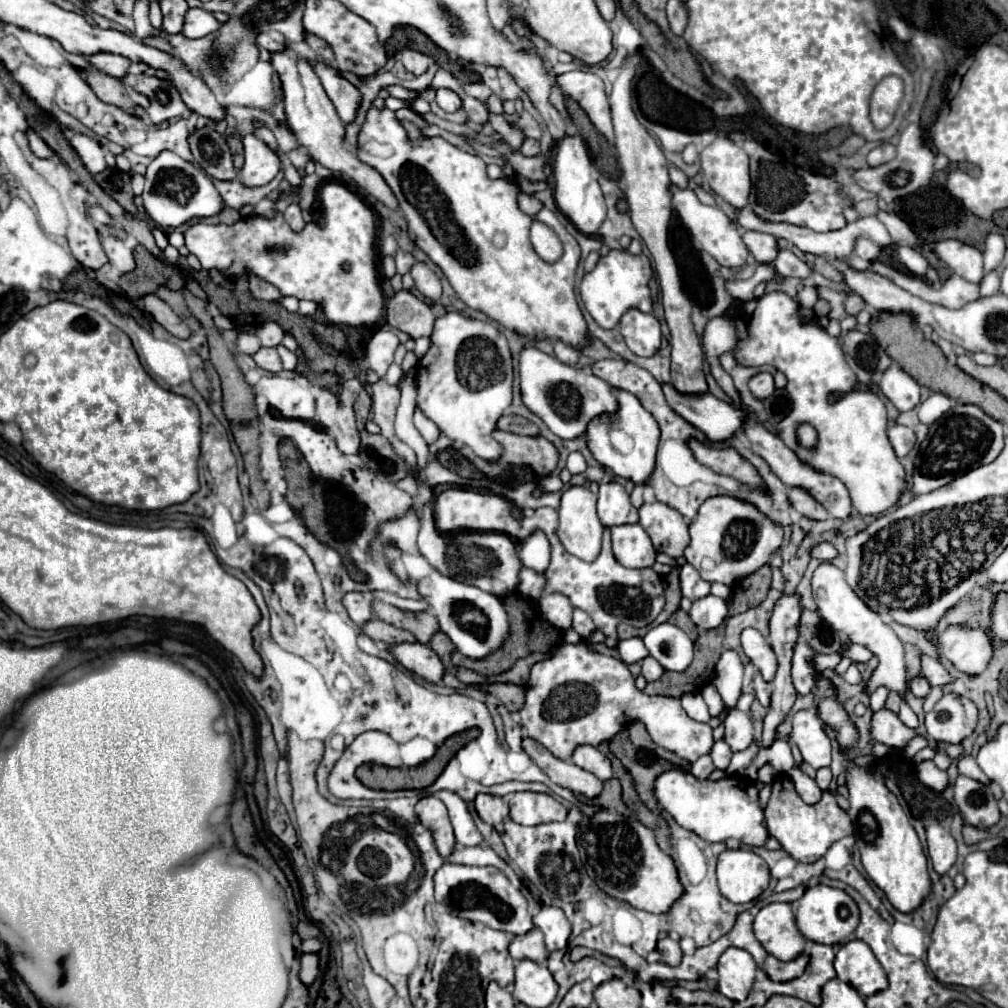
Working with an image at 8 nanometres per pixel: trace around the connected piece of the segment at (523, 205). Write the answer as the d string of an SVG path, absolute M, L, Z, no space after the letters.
M520 193L520 197L518 197L518 203L520 203L520 209L522 211L540 211L542 209L542 203L540 201L536 201L536 199L528 199L530 195L526 195L526 193Z

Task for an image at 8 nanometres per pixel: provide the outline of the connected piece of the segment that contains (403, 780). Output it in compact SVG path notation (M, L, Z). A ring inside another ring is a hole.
M478 729L462 731L442 743L436 755L414 767L414 769L390 769L382 765L362 765L356 769L356 779L370 789L384 789L384 791L398 791L398 789L426 789L430 787L436 777L444 771L448 761L476 737Z

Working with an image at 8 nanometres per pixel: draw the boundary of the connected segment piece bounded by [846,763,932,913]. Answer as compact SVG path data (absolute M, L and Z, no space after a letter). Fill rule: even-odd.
M854 763L846 771L850 791L848 815L854 823L854 835L862 855L862 865L868 877L886 893L894 909L902 913L912 913L918 909L918 903L924 903L932 893L928 859L924 855L922 843L914 827L910 825L906 813L902 811L898 799L886 789L884 783L872 779L866 769Z

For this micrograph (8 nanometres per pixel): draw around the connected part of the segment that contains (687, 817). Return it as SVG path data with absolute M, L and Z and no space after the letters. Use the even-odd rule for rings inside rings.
M676 769L664 771L654 783L654 797L662 809L666 809L680 827L694 831L704 841L726 841L730 837L754 847L764 845L768 829L764 813L758 805L758 789L746 777L726 777L720 781L698 781L690 773Z

